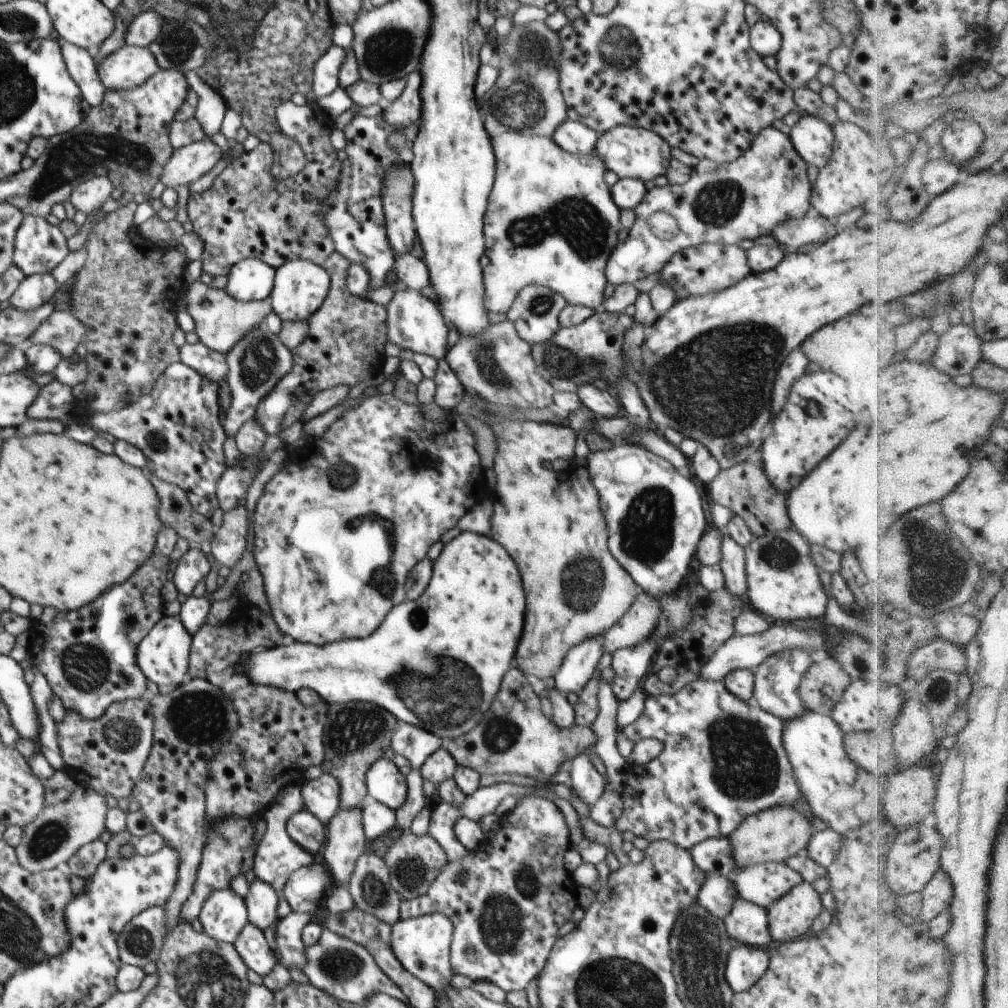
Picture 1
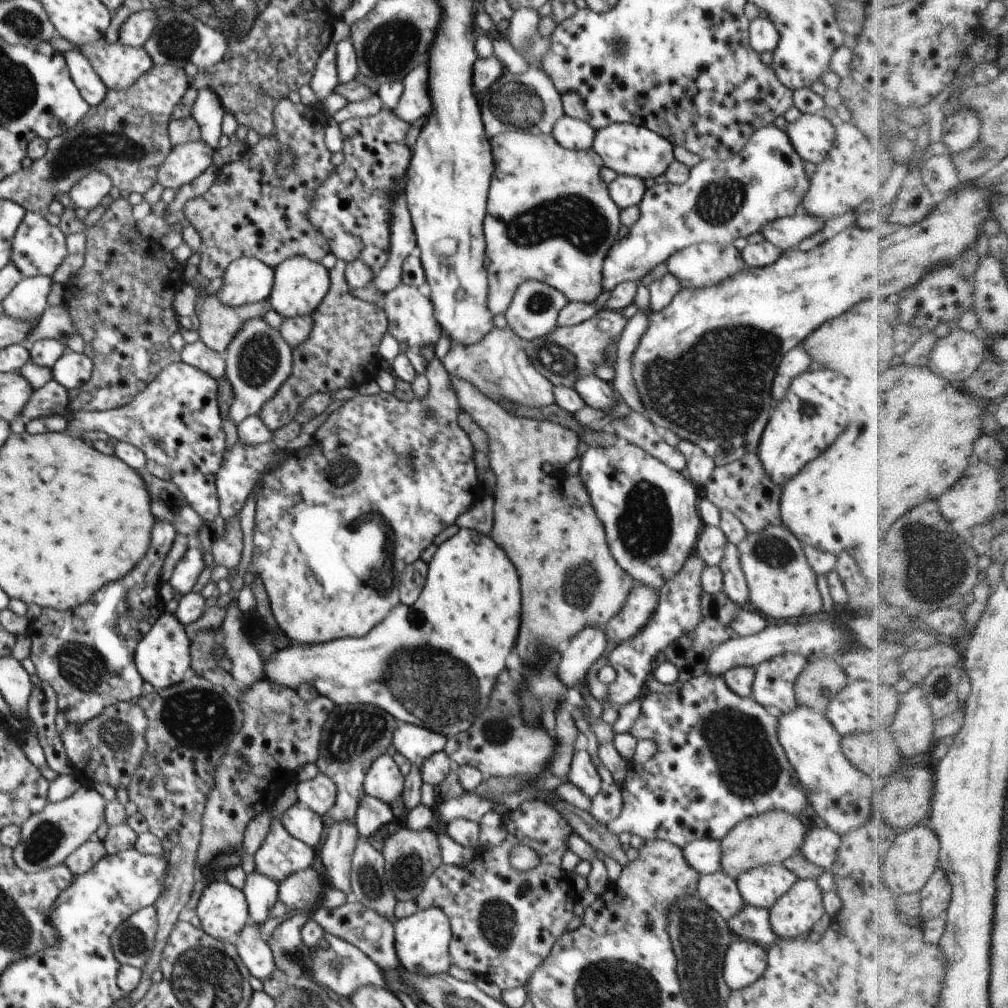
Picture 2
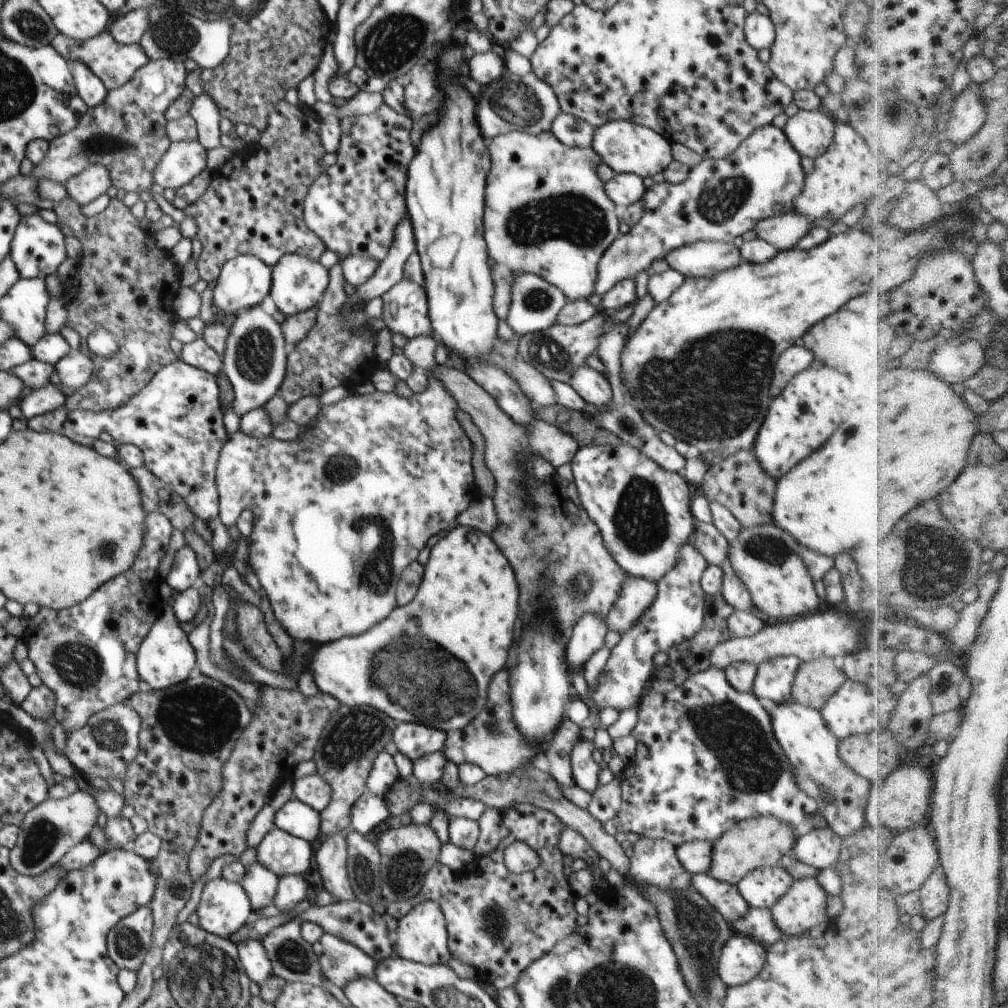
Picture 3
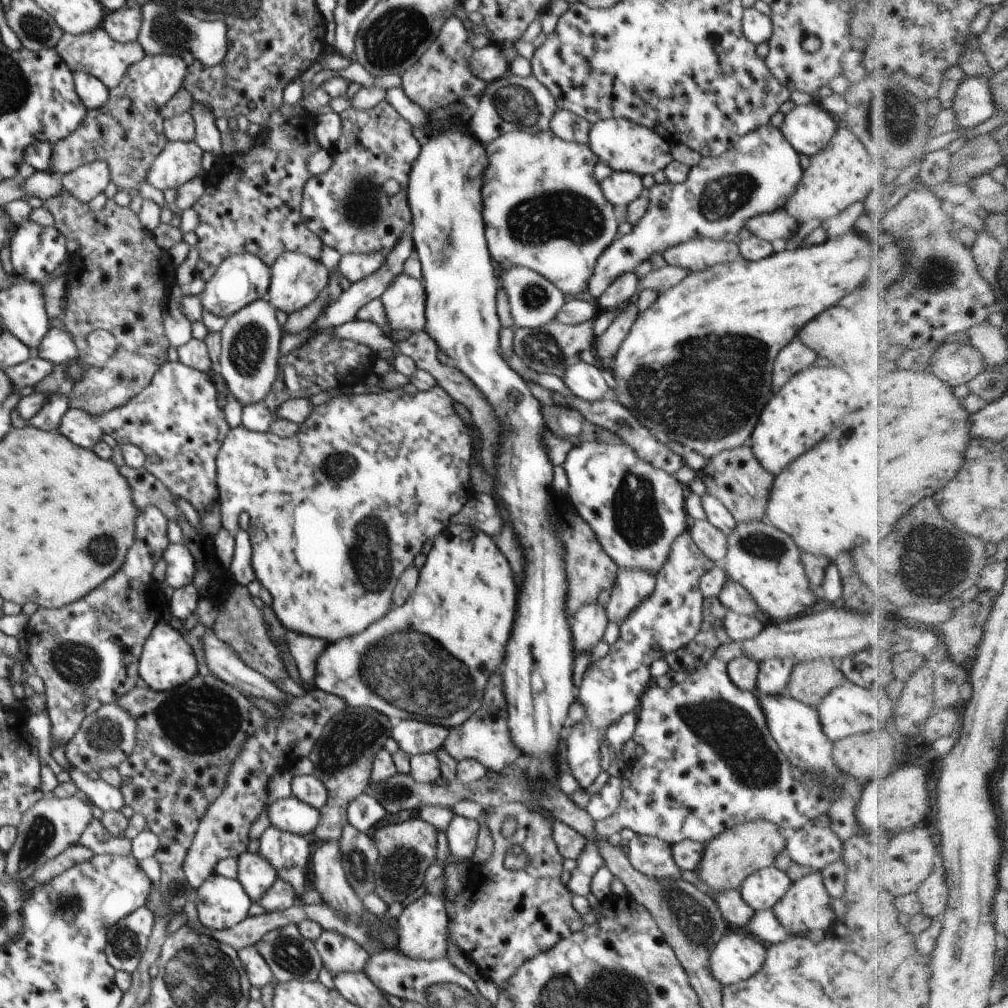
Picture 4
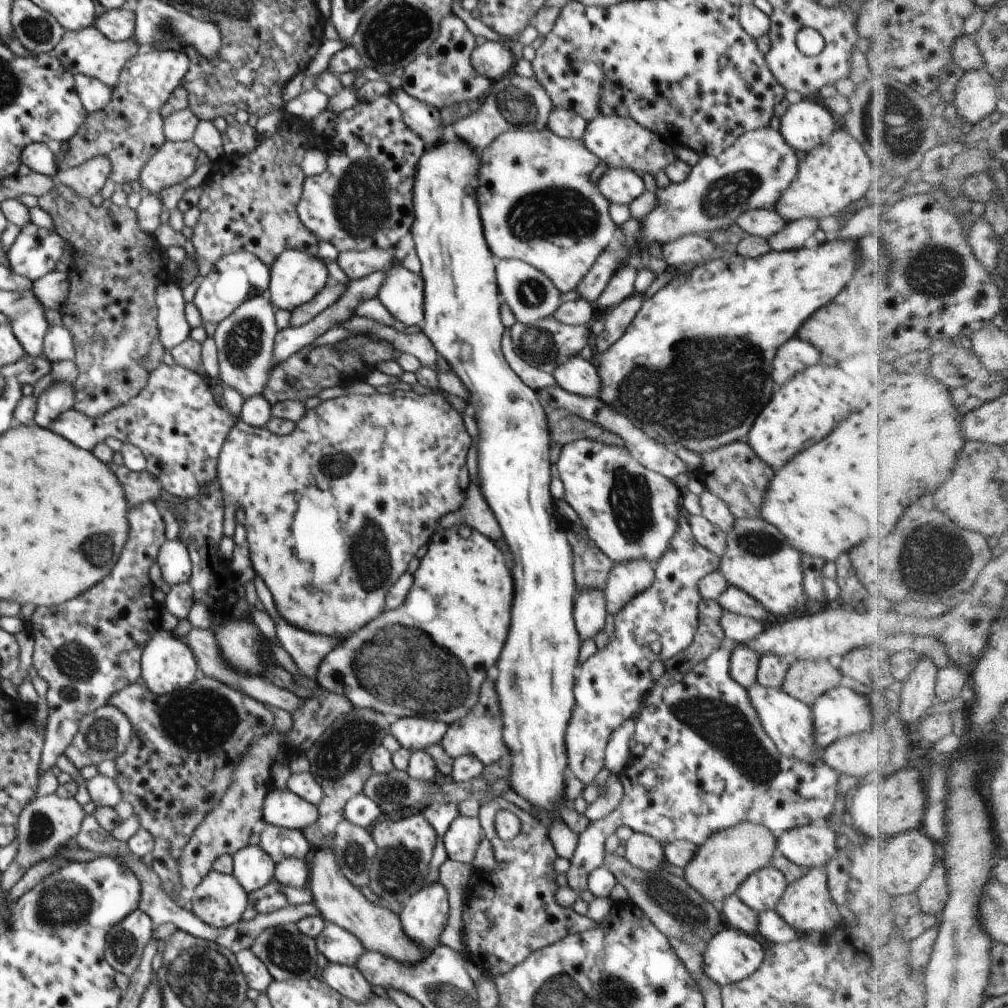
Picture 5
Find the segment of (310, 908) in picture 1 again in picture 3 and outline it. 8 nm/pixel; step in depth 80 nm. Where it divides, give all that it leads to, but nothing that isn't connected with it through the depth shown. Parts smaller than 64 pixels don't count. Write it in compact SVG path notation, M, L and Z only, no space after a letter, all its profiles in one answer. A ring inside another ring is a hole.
M290 874L279 878L276 896L274 896L272 904L282 913L292 911L302 900L306 900L306 898L311 900L312 888L305 880L306 875Z

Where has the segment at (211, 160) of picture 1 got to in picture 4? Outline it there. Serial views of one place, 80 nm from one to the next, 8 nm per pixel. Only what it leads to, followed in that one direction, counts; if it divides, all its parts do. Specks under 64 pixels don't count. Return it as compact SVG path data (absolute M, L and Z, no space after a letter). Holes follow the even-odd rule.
M168 141L152 162L146 182L161 191L178 189L203 172L202 156L203 151L195 141Z

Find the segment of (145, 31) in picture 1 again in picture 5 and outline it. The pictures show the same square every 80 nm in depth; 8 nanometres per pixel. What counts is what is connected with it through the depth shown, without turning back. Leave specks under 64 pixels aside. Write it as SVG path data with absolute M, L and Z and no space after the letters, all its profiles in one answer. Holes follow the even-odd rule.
M126 8L101 10L94 20L94 28L100 30L108 40L129 40L135 35L135 16Z

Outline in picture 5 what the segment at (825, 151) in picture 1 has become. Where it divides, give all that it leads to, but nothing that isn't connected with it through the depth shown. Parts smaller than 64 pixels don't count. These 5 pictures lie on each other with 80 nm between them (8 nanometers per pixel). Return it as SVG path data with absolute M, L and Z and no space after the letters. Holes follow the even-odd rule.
M803 99L790 104L780 118L780 134L794 151L805 153L821 146L841 126L837 116L816 102Z

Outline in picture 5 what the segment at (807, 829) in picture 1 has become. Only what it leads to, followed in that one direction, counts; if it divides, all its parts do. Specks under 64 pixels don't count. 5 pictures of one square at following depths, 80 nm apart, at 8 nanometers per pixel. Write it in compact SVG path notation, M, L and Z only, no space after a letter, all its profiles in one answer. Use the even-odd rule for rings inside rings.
M741 823L740 825L713 833L704 844L697 846L694 858L684 866L683 879L708 900L719 911L723 900L739 890L744 880L771 865L776 852L776 837L762 824Z

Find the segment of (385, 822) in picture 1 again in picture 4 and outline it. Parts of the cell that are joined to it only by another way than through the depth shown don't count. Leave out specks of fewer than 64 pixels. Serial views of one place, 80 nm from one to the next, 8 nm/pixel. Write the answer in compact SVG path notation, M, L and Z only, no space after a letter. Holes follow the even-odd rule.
M367 792L348 804L347 821L360 832L368 832L386 816L386 810Z

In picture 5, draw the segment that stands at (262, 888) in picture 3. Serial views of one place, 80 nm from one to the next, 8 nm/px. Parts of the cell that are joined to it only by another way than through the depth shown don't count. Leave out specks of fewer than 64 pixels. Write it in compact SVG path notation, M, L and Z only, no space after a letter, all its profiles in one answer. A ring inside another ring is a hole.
M246 846L232 854L233 876L246 893L267 886L275 879L274 862L260 846Z

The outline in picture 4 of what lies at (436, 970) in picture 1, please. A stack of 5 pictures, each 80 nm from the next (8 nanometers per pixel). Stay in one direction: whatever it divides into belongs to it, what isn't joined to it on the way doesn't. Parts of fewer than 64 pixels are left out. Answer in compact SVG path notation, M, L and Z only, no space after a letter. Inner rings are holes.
M425 893L418 900L408 902L397 920L399 953L417 960L434 960L447 956L448 910L440 896Z

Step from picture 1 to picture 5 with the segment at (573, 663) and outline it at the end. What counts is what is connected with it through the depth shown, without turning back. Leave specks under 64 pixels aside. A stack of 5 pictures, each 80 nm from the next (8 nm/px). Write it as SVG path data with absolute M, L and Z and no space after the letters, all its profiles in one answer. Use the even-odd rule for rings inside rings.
M596 588L580 590L575 598L574 607L574 621L580 638L582 641L595 639L606 624L607 609L604 592Z

